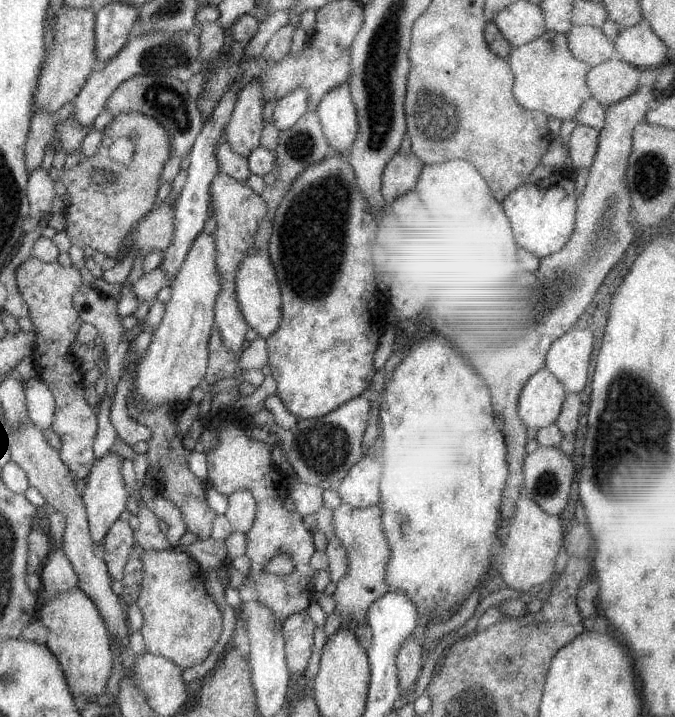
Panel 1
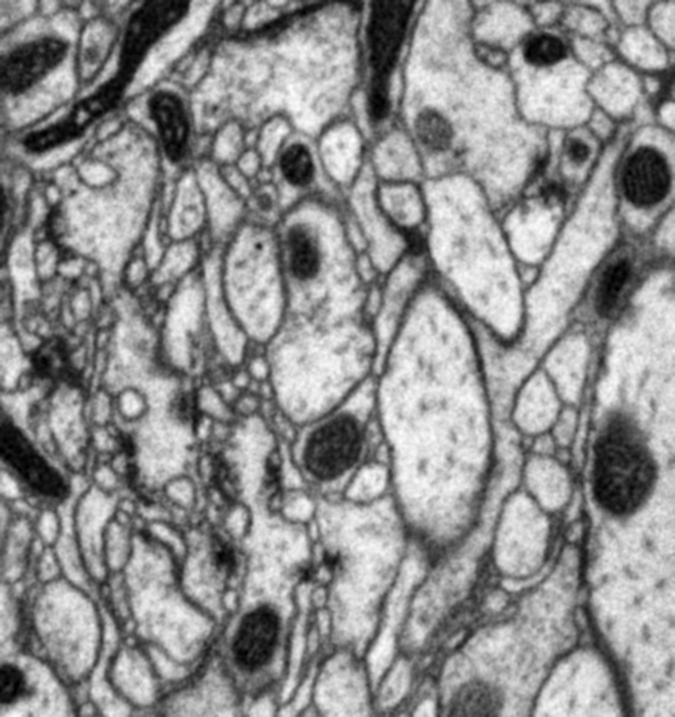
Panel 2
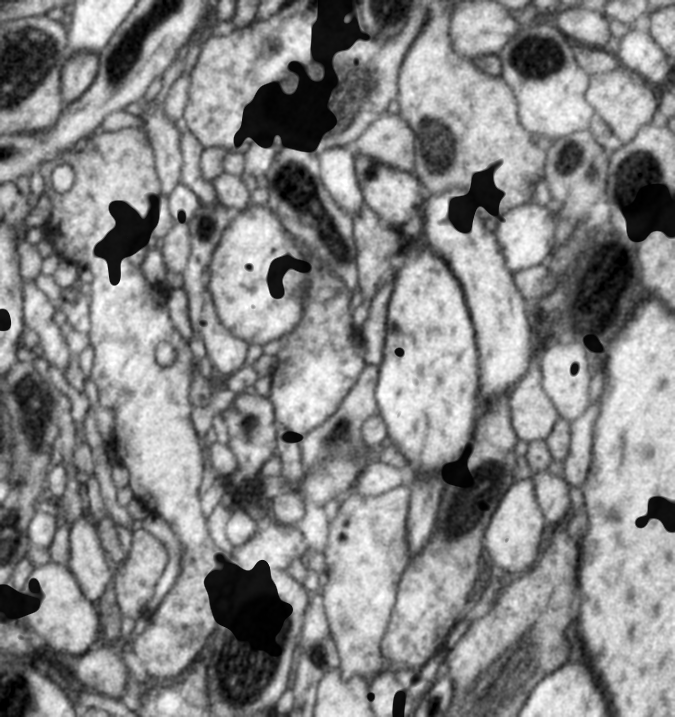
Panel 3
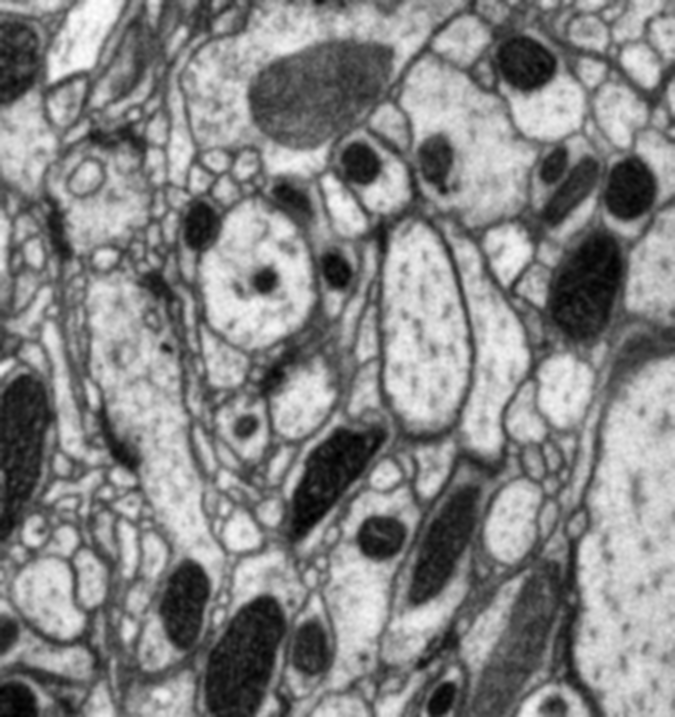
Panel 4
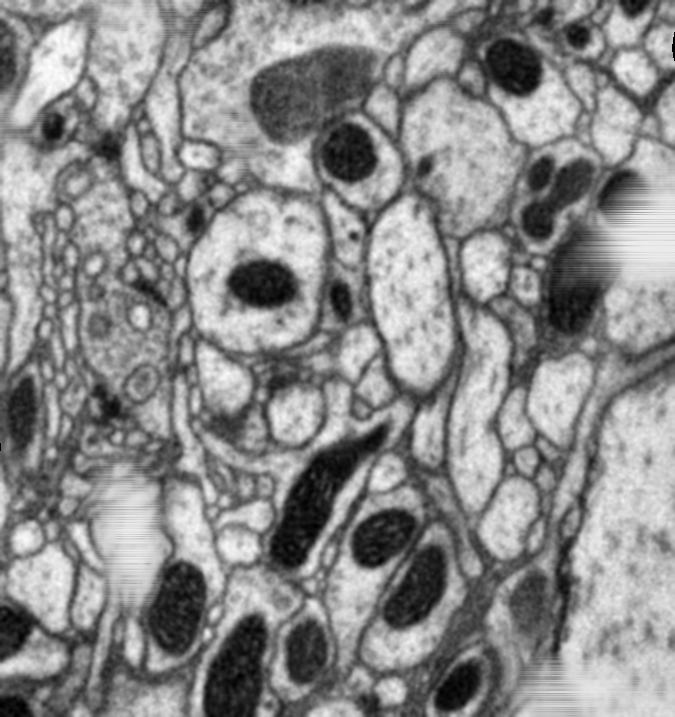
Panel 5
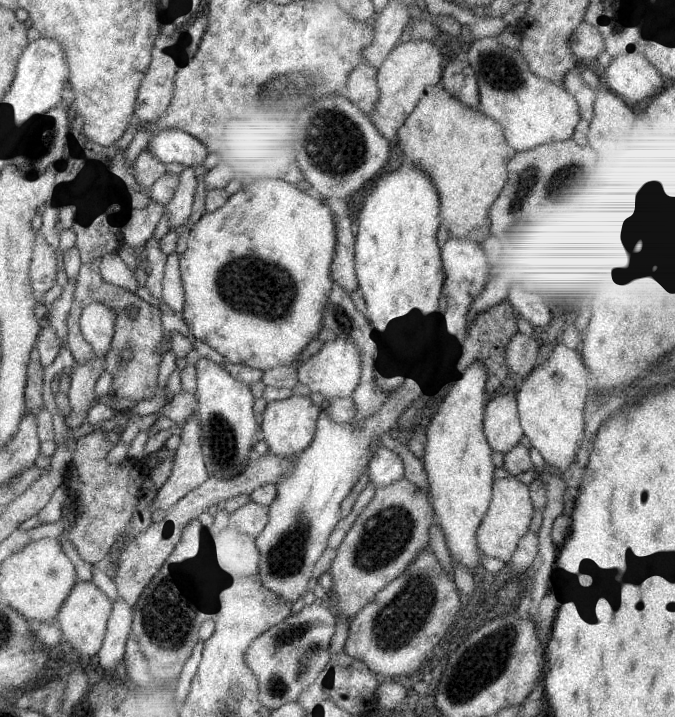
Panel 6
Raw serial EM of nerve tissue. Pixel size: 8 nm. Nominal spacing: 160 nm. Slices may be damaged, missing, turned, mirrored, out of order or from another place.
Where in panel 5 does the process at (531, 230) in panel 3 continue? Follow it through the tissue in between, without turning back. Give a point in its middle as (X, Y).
(484, 260)

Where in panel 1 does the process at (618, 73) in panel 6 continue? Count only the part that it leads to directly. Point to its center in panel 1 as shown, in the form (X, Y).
(639, 47)

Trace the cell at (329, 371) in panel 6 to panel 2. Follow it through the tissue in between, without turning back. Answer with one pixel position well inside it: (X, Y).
(404, 279)

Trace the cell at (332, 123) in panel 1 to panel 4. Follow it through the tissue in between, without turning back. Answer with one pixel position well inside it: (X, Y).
(349, 220)

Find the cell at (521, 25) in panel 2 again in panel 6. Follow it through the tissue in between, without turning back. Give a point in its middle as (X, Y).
(413, 65)

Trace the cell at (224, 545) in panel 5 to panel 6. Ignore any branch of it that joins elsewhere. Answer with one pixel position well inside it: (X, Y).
(238, 554)

